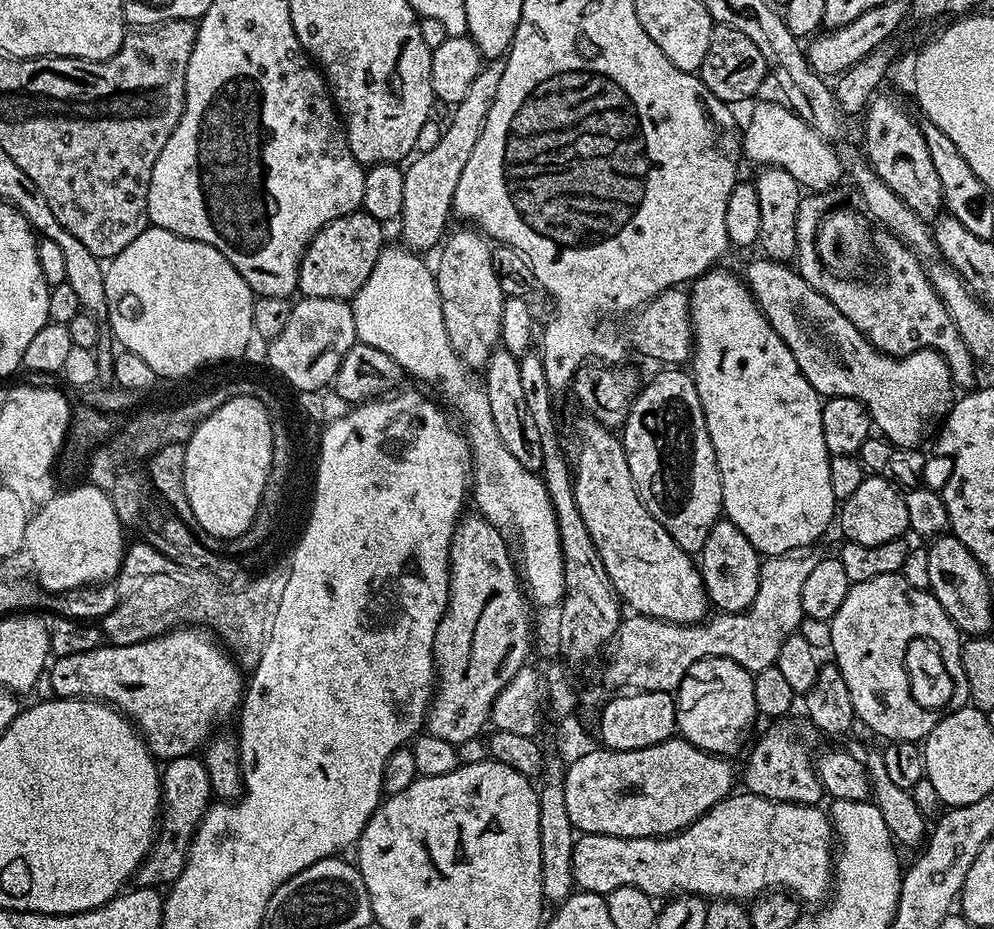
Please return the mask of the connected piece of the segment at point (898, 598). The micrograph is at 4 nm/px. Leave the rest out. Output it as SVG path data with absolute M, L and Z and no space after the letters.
M899 571L879 572L877 576L861 578L849 587L846 598L842 598L842 606L838 606L838 614L834 614L834 618L830 622L830 628L832 628L832 652L836 655L834 663L840 669L842 678L846 682L846 690L850 690L850 698L856 711L855 719L859 723L861 720L870 731L877 732L880 736L885 736L885 741L923 741L937 722L937 713L932 713L932 707L935 706L936 700L932 697L931 684L936 680L936 676L932 672L936 672L940 668L940 648L934 641L928 640L936 632L937 609L933 607L933 604L933 597L927 591L914 591Z

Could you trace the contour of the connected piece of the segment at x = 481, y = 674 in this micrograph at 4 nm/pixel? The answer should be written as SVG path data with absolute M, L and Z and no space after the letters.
M469 514L461 515L460 519L457 520L456 529L450 542L450 550L448 551L448 606L444 615L440 618L440 624L436 627L434 642L432 643L432 656L436 660L436 674L439 683L435 685L426 713L427 735L433 736L434 738L443 738L444 741L455 745L460 745L466 742L467 739L479 737L481 733L483 733L483 728L485 727L487 729L489 727L494 698L498 698L498 694L506 686L508 679L510 679L519 668L525 667L527 660L524 659L527 658L528 647L532 644L532 616L528 613L529 601L526 599L526 592L522 587L522 580L518 575L518 568L514 563L513 553L512 556L508 553L508 544L504 541L505 533L501 531L501 529L496 528L488 520L485 520L480 514L474 514L474 516L468 515Z

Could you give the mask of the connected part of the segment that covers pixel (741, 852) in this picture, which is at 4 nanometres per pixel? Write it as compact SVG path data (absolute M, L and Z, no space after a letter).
M729 795L686 830L663 838L628 839L606 833L577 835L572 845L571 861L575 887L585 892L606 894L618 886L630 885L638 886L638 890L653 898L682 891L704 898L739 902L751 901L769 890L783 890L800 902L805 900L815 905L823 901L834 880L834 833L829 813L825 809L823 812L823 807L811 804L785 804L764 800L761 796L743 795Z

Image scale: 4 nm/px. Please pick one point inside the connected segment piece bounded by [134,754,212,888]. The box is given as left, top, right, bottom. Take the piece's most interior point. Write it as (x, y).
(185, 788)

